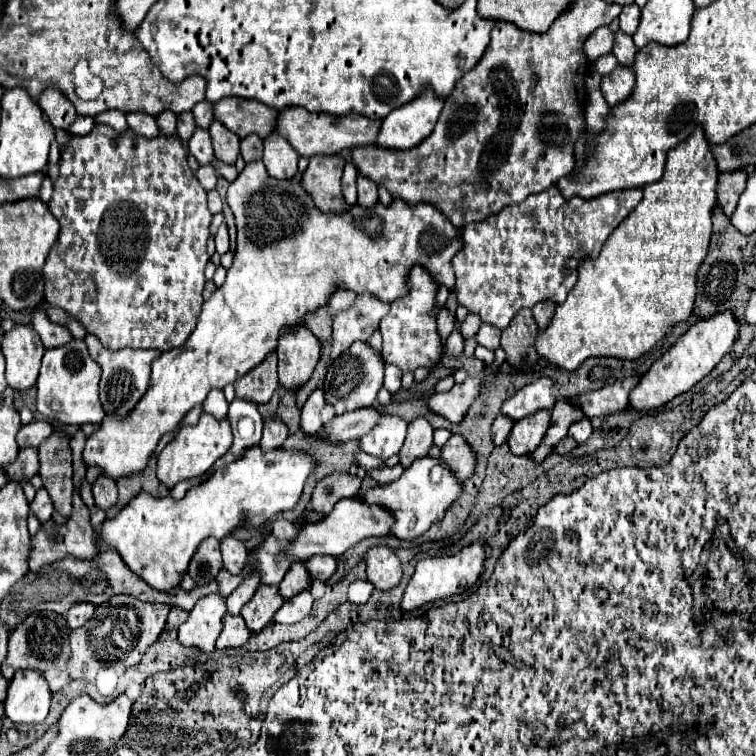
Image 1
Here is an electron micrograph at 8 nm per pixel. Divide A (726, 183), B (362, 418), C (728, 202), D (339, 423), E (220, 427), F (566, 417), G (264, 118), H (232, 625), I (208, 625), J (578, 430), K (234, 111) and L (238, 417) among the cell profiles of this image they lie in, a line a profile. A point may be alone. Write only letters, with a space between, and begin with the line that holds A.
A C
B D
E
F
G K
H
I
J
L

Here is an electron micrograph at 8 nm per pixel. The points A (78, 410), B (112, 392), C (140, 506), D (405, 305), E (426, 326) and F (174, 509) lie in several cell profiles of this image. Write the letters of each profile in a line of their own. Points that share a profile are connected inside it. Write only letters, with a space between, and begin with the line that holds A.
A
B
C F
D E

